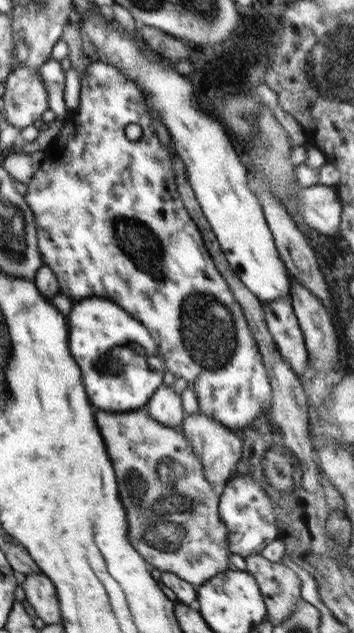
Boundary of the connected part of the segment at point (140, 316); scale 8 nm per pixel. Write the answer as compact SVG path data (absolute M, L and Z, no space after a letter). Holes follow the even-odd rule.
M100 60L92 62L86 68L86 72L81 76L80 106L71 112L69 120L64 123L60 135L56 139L56 144L45 151L44 166L38 170L35 180L28 186L27 194L24 197L34 216L37 246L42 255L43 263L56 273L61 295L68 297L70 301L80 301L86 297L104 297L104 299L110 299L110 301L126 307L126 312L142 322L152 334L158 351L164 358L167 371L174 374L176 378L184 377L186 379L187 387L191 388L196 395L200 414L207 415L207 417L214 419L230 430L240 432L261 419L262 415L268 416L273 400L273 388L266 373L266 366L262 362L262 356L258 351L257 341L250 332L250 326L248 326L242 307L232 295L228 282L218 271L216 264L210 257L210 252L204 244L198 226L192 221L177 193L177 183L174 178L170 152L166 146L162 146L158 134L152 128L150 111L148 111L148 105L144 99L145 96L138 89L138 85L134 81L130 81L120 69ZM130 123L136 123L142 129L142 135L136 141L128 139L124 132L126 125L130 125Z

